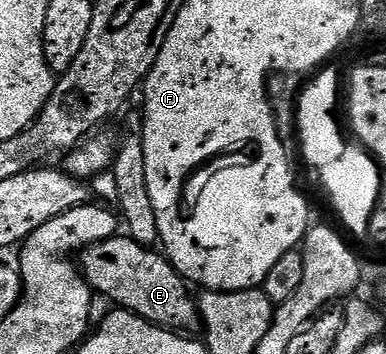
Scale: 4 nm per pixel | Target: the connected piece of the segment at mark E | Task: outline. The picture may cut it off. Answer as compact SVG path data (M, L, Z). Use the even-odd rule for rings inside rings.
M128 237L105 239L102 243L94 243L80 256L79 270L84 275L85 282L96 294L107 296L110 304L132 311L139 318L146 319L148 323L168 327L178 333L193 333L196 332L193 331L196 327L202 326L203 316L199 310L198 300L189 296L190 284L173 268L172 262L160 250L145 247Z

